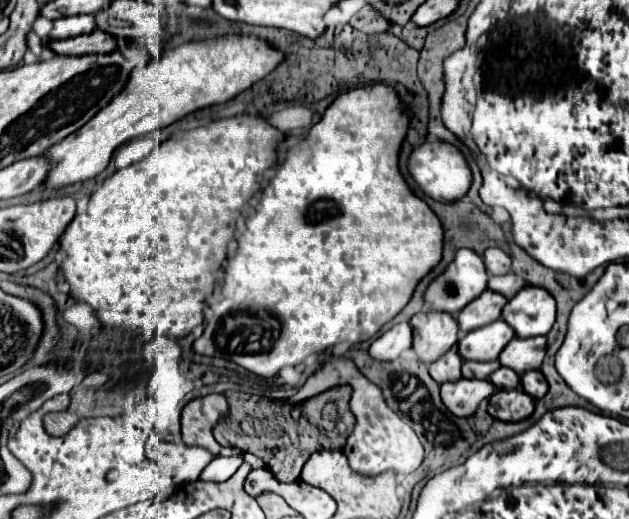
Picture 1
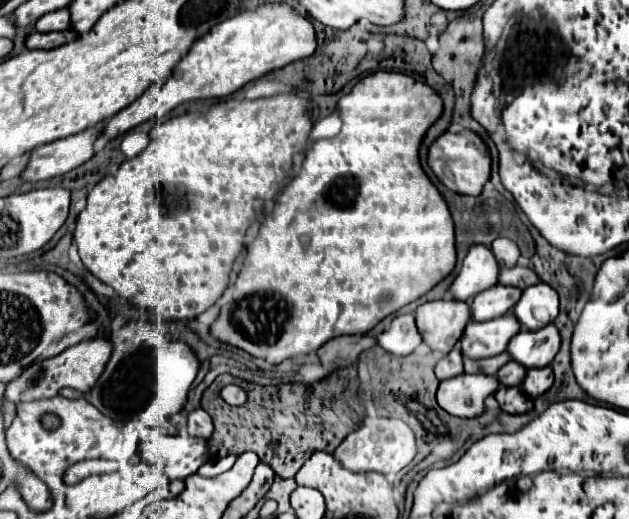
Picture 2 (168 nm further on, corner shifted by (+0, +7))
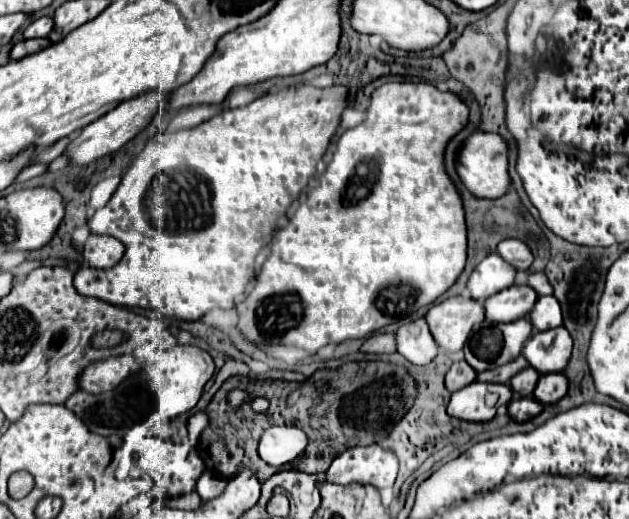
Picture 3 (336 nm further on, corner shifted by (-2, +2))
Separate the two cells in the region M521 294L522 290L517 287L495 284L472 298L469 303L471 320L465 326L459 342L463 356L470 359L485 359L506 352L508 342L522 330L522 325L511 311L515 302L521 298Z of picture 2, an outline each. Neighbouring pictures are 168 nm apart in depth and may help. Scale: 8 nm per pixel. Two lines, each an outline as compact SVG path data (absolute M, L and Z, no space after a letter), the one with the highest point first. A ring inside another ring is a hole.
M495 284L472 298L471 320L490 321L510 312L515 302L521 298L522 290L517 287Z
M512 311L490 321L470 320L459 342L463 356L485 359L506 352L508 342L520 330L522 325Z

